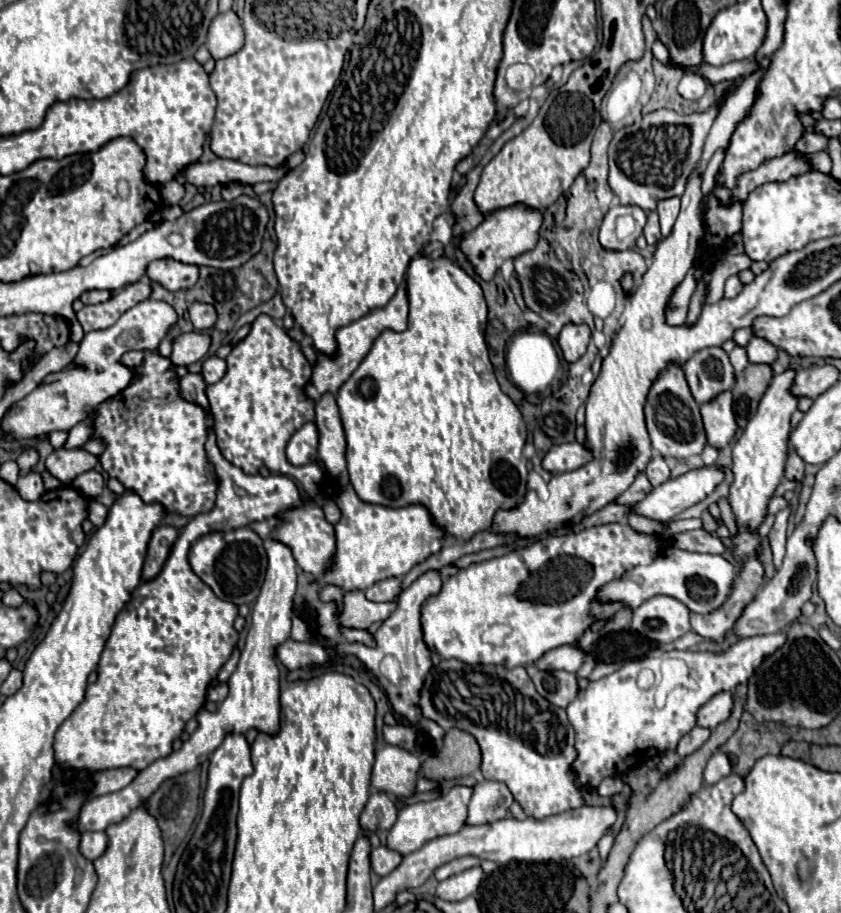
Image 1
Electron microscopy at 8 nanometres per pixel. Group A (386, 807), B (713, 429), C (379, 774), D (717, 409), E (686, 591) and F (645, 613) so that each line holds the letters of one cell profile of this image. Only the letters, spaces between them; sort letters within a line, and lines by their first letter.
A
B D
C
E
F

